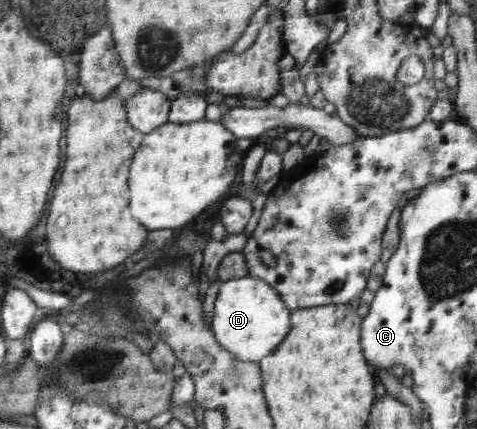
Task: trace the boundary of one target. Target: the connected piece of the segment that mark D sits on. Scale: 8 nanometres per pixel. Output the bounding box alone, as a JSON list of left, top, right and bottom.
[211,274,291,362]

